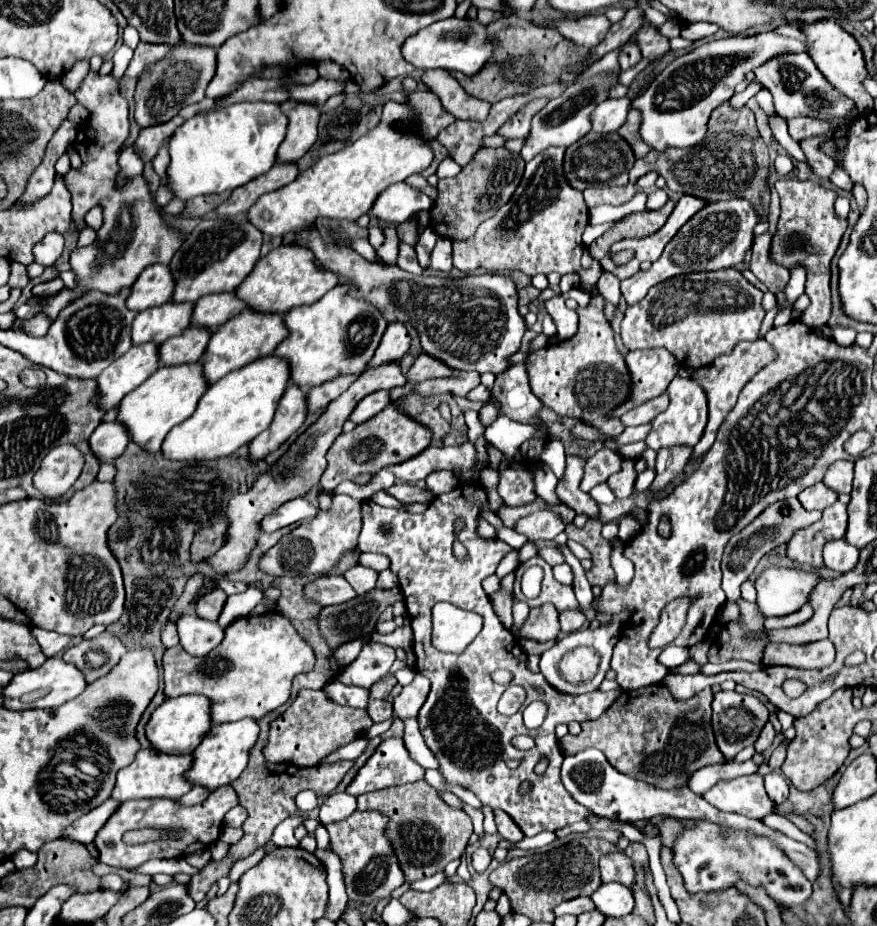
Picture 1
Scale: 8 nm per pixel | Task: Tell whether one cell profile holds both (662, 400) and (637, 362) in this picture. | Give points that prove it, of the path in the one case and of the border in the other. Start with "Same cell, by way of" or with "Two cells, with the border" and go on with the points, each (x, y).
Two cells, with the border (620, 418), (630, 409), (667, 392)

